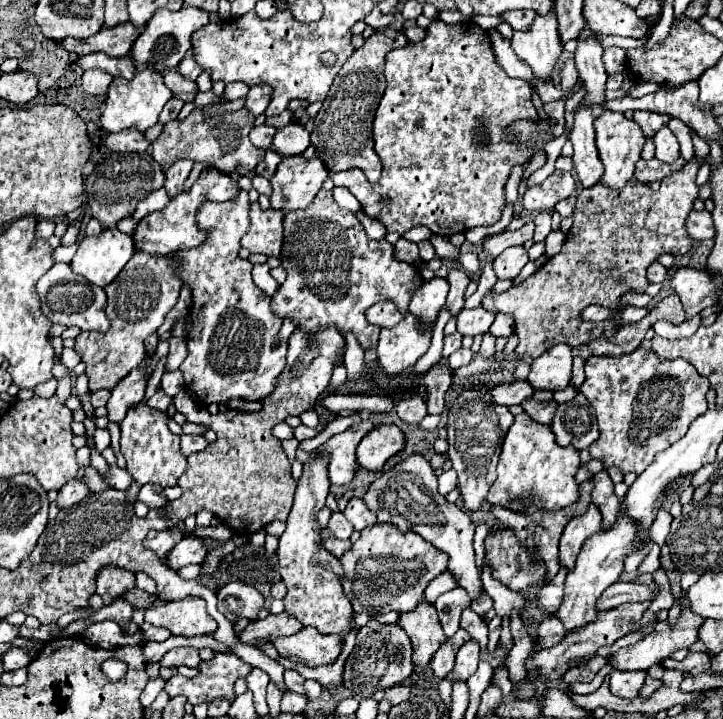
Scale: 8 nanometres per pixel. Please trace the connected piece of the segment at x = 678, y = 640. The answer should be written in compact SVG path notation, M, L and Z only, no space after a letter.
M688 607L688 609L682 609L682 613L680 613L680 617L678 617L678 621L676 621L674 625L670 625L668 621L660 621L660 623L656 625L656 629L654 629L650 635L646 635L644 639L640 639L638 643L634 643L634 645L630 645L630 647L618 649L618 651L612 655L612 667L618 669L618 671L650 669L652 665L658 665L662 659L670 657L674 651L686 649L686 647L690 647L692 643L696 643L696 641L698 641L698 629L700 629L702 623L704 623L704 619L702 619L700 615L696 615L696 613L692 613L690 607Z

